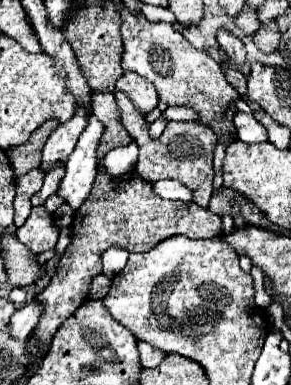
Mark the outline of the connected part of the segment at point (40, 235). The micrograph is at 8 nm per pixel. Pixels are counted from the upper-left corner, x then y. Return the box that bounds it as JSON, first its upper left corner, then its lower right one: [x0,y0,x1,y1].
[16,206,58,254]

